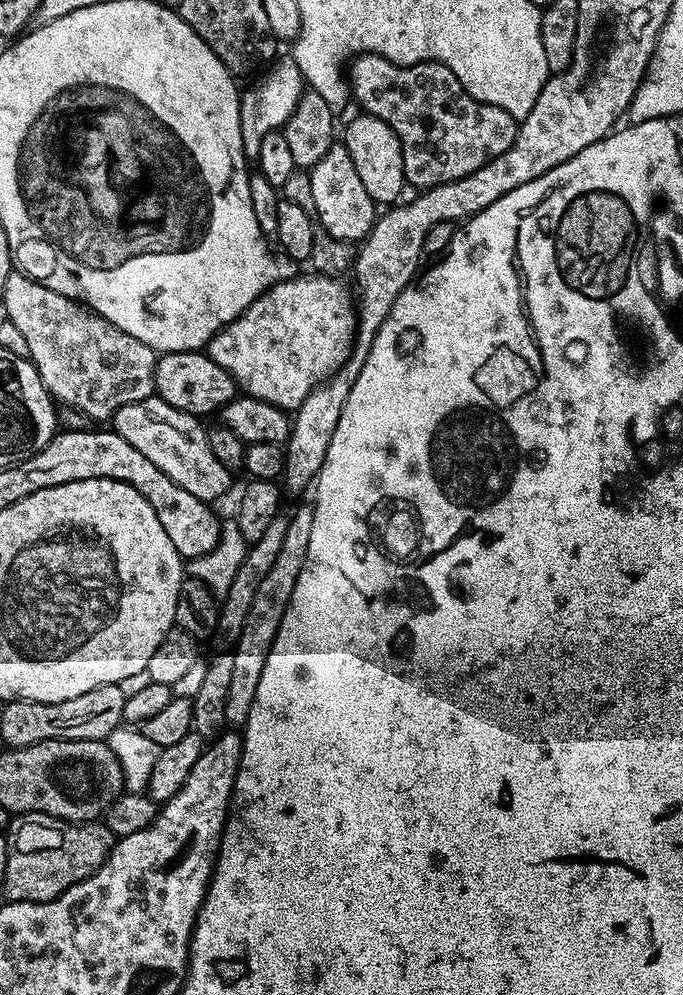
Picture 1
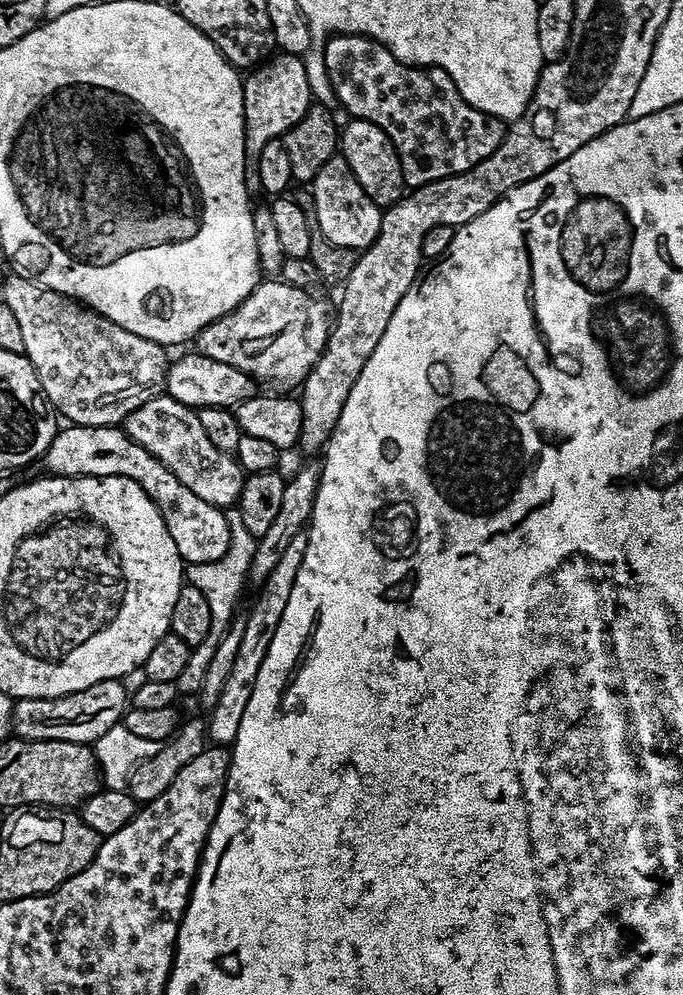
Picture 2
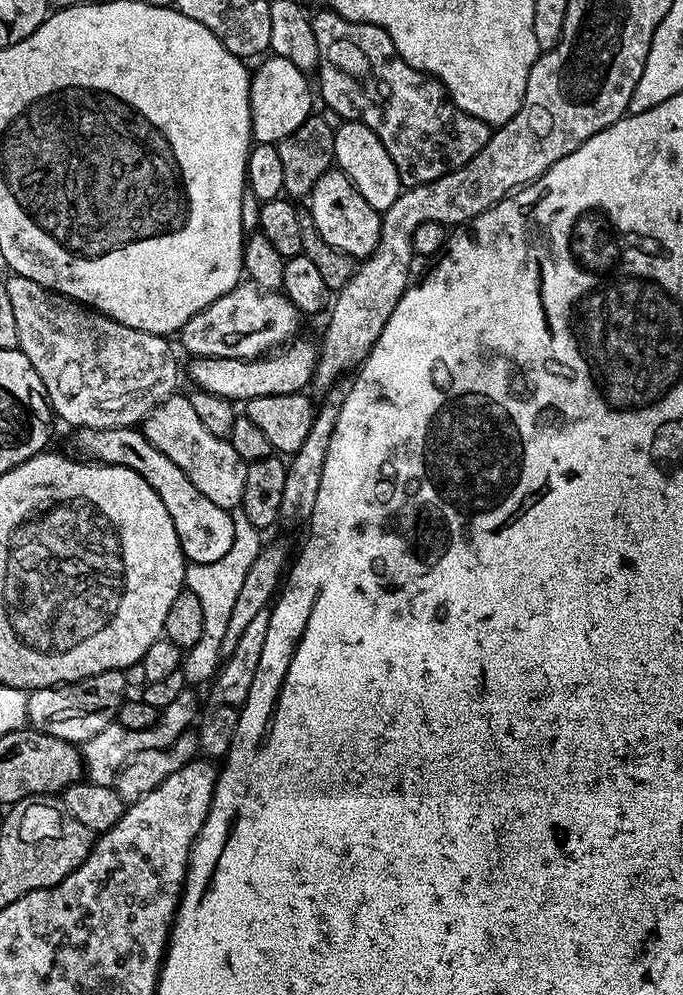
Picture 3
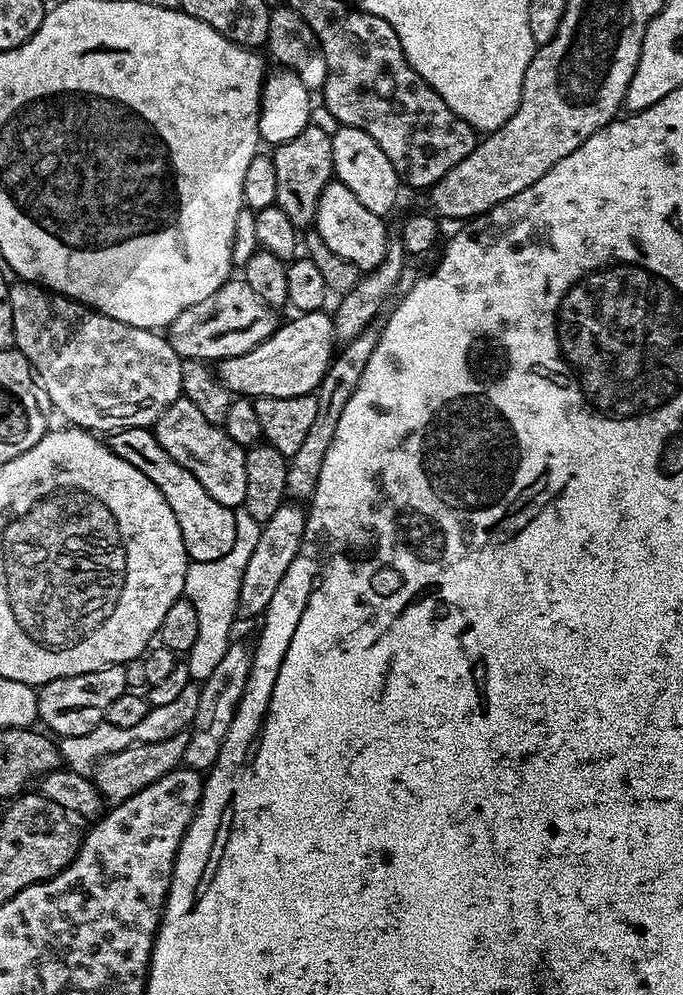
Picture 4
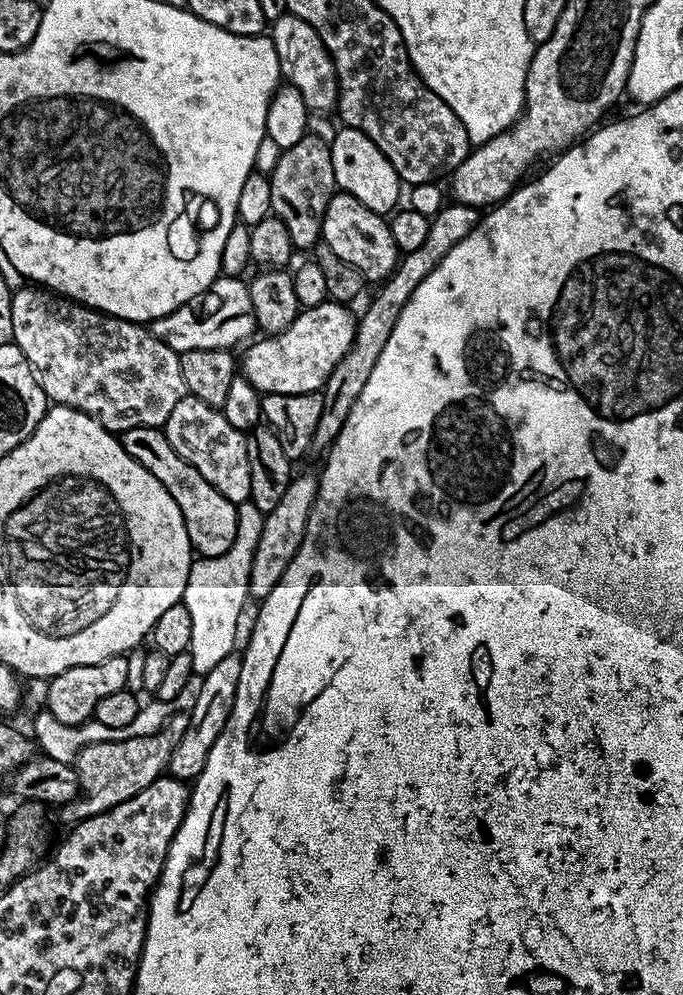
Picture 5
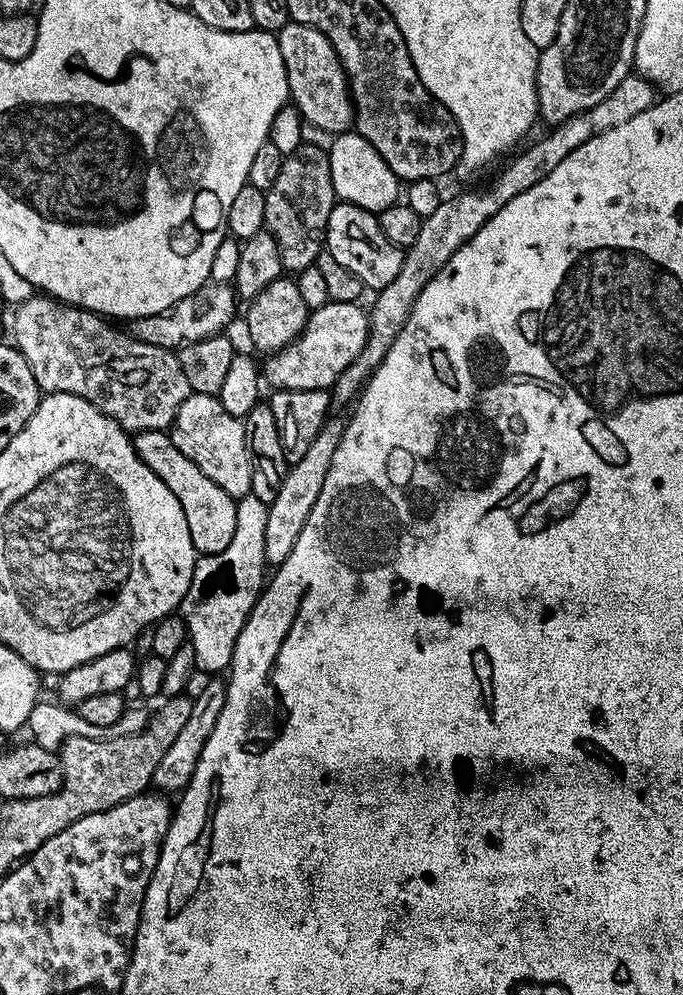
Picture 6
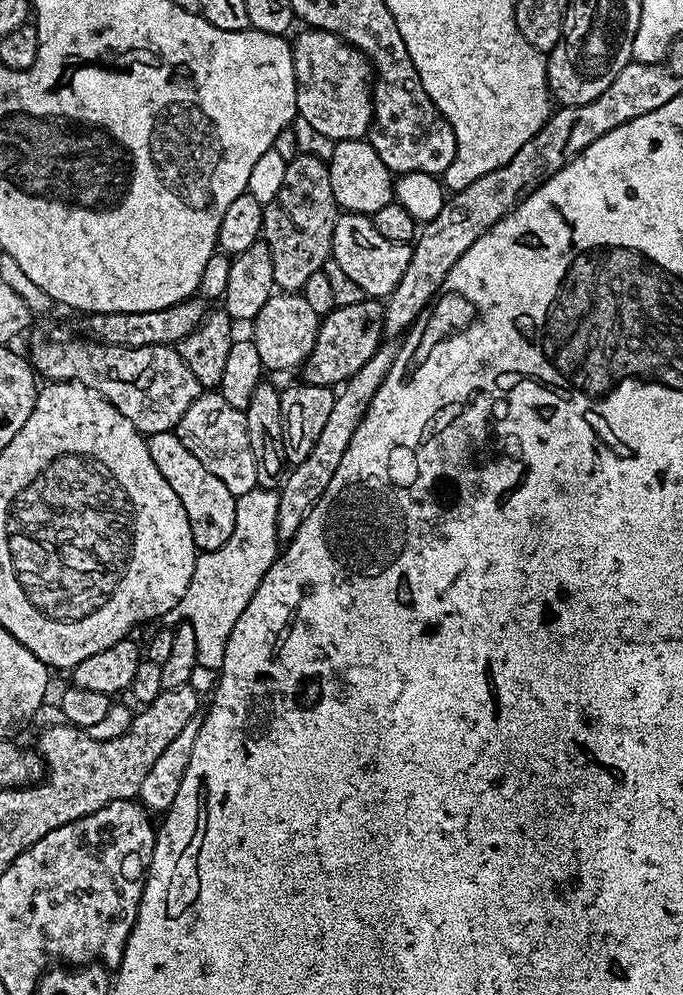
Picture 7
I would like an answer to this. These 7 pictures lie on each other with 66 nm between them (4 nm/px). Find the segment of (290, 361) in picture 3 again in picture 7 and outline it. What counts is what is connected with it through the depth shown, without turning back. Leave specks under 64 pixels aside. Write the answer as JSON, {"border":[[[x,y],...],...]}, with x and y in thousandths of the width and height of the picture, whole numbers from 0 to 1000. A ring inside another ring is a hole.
{"border":[[[536,299],[518,308],[492,309],[469,323],[464,343],[442,367],[444,381],[454,386],[502,387],[504,383],[524,376],[542,360],[548,360],[562,341],[562,308],[555,301]]]}

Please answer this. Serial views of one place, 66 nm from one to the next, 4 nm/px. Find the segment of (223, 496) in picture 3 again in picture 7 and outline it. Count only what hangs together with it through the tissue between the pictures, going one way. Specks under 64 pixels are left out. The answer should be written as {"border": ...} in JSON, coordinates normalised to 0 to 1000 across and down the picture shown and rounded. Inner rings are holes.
{"border":[[[305,392],[293,397],[278,412],[266,416],[255,433],[266,448],[272,448],[272,452],[278,452],[278,456],[284,456],[313,480],[322,481],[340,498],[353,498],[376,489],[372,452],[366,448],[366,436],[360,436],[357,411],[337,408],[321,393]]]}

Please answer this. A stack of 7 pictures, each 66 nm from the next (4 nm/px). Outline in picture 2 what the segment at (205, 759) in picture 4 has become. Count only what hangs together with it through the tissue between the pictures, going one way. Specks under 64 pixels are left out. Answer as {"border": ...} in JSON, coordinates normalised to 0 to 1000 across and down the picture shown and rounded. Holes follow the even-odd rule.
{"border":[[[441,537],[430,545],[419,548],[413,561],[395,573],[385,587],[379,588],[381,597],[369,612],[356,620],[360,633],[354,633],[354,645],[348,649],[348,658],[343,661],[343,669],[337,672],[337,681],[331,681],[331,689],[325,689],[325,697],[319,697],[319,706],[303,717],[302,740],[312,749],[338,750],[346,744],[348,730],[354,726],[354,717],[366,707],[366,697],[372,697],[372,684],[378,681],[378,673],[384,673],[384,664],[389,662],[389,653],[395,653],[395,645],[401,642],[401,633],[407,633],[407,624],[419,613],[419,604],[425,602],[425,593],[430,589],[430,581],[436,581],[436,569],[442,569],[442,561],[448,561],[449,538]]]}

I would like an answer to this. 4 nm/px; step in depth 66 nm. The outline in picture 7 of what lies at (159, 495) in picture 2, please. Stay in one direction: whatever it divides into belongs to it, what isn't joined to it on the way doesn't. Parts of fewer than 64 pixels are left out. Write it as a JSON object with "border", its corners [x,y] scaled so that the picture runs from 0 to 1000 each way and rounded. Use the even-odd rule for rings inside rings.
{"border":[[[256,433],[225,434],[215,439],[220,460],[225,460],[225,468],[237,472],[237,480],[249,484],[255,496],[261,496],[261,505],[266,505],[266,513],[278,523],[278,537],[284,537],[284,545],[293,555],[319,553],[343,537],[343,513],[346,512],[346,499],[331,492],[328,485],[313,480],[272,448],[266,448]]]}

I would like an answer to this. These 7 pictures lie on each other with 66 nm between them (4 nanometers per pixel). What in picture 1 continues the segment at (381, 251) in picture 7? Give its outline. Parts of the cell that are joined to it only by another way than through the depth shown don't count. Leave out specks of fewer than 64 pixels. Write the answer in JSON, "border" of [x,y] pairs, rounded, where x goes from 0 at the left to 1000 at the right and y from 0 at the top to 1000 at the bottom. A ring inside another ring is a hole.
{"border":[[[488,143],[483,151],[471,155],[471,163],[455,169],[454,192],[460,194],[461,220],[489,239],[527,243],[549,227],[553,206],[536,195],[536,187],[530,187],[530,179],[524,179],[524,171],[518,171],[512,151],[507,151],[504,144]]]}

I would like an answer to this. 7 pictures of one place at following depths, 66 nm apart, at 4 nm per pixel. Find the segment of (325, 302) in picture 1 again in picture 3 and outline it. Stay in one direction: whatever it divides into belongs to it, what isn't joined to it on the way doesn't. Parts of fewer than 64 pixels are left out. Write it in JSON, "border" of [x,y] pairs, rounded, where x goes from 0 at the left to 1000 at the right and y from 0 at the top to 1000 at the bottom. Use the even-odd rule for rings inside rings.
{"border":[[[353,283],[343,291],[337,291],[302,308],[290,316],[278,320],[261,335],[264,346],[277,354],[277,359],[312,358],[313,360],[348,360],[350,362],[372,362],[411,348],[420,347],[435,337],[433,329],[439,326],[435,307],[429,306],[414,292],[379,289],[367,283]]]}

